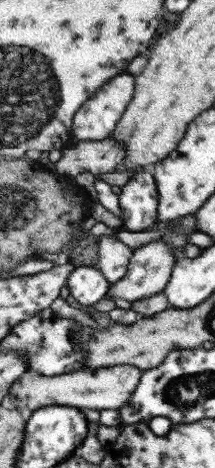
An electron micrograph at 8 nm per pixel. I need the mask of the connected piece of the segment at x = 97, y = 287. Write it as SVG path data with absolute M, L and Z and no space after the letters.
M78 266L67 279L70 298L85 306L94 305L107 295L111 283L105 275L92 266Z

